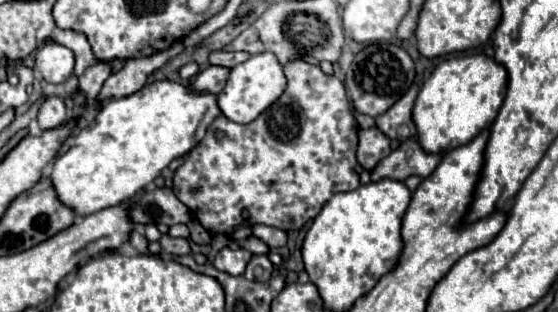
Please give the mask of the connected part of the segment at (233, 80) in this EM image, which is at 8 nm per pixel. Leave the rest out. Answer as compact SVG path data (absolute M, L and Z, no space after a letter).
M271 52L251 56L247 62L231 68L227 84L223 92L217 96L217 106L229 120L237 124L249 124L283 94L285 82L287 80L283 74L283 66L277 62L277 56L273 56Z

